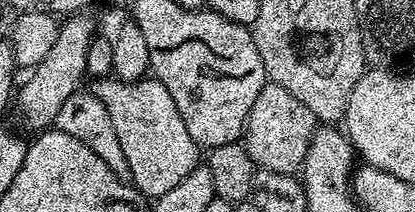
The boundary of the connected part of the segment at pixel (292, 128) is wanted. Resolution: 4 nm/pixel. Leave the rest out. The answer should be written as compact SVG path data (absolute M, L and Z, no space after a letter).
M267 81L253 103L253 108L249 108L241 141L258 169L295 174L302 171L316 129L316 118L311 115L309 108L305 108L305 104L301 104L301 100L297 100L297 96Z

